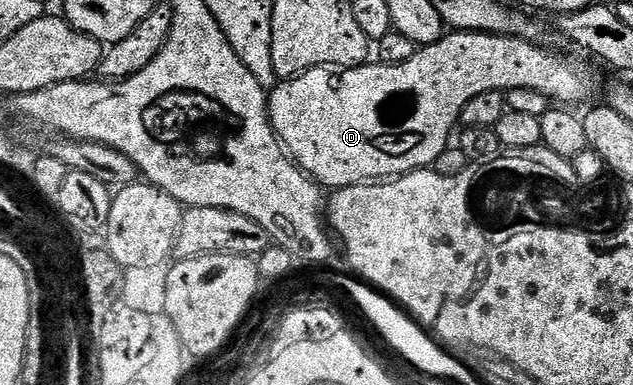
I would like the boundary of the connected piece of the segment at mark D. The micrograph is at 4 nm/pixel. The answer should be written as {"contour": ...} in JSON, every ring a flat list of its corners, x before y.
{"contour":[[452,31,445,34,437,42,424,44,409,58,409,62,400,64,385,64,382,62,368,62,360,64,357,68,344,68,342,70,332,70,330,67,310,68,307,72,300,72,294,78,284,79,276,83,270,89,267,102,267,111,271,118,271,129,278,136,280,144,283,145,288,156,315,181,316,184,327,190,338,190,348,188,354,184,366,184,378,181,380,178,394,178,402,176,405,172,418,172,421,168,431,168,435,159,449,147,447,140,456,131,459,124,461,110,465,110,465,102,470,102,472,98,477,98,477,94,485,94,485,90,494,92,509,93,515,88,535,89,545,94,548,101,567,102,563,100,587,100,595,92,595,76,583,64,578,64,575,60,570,60,567,56,558,56,555,52,550,52,547,48,542,48,542,43,534,40,522,40,520,36,495,36,491,32,457,32]]}

